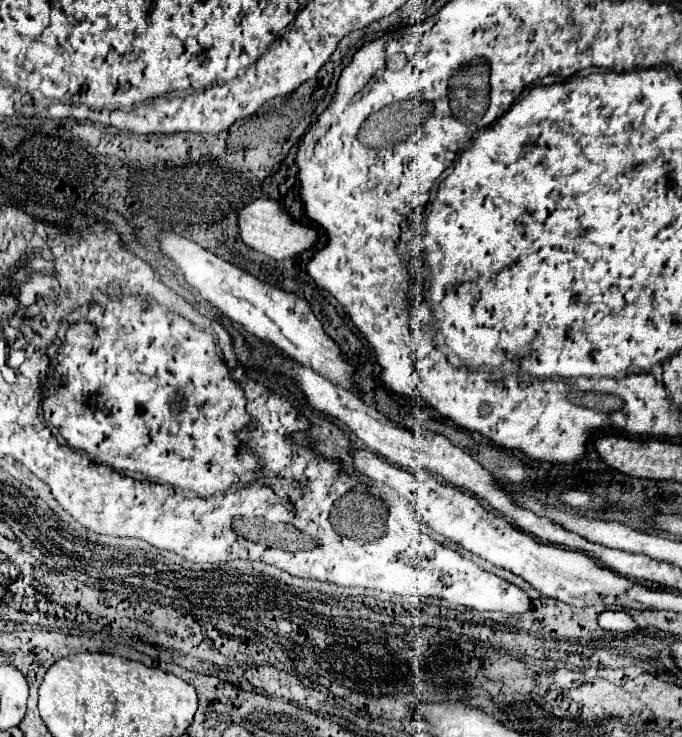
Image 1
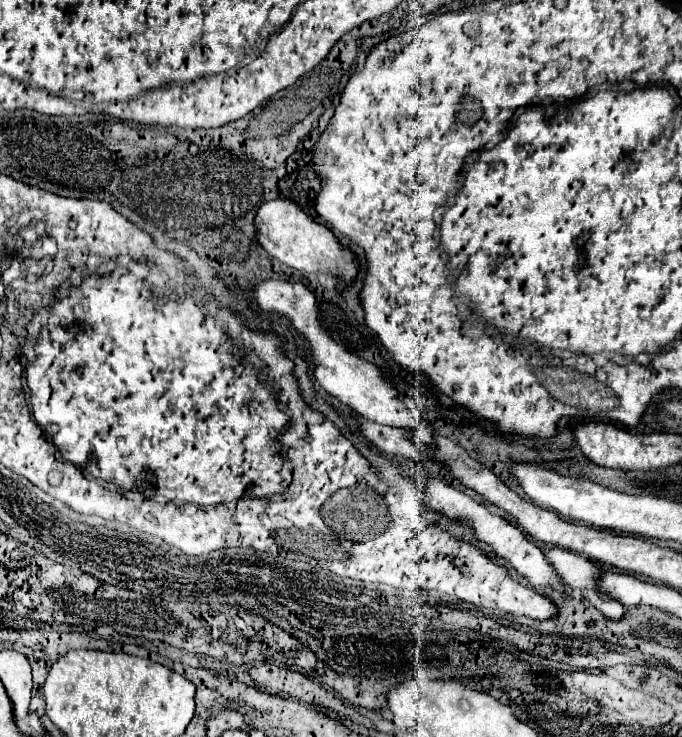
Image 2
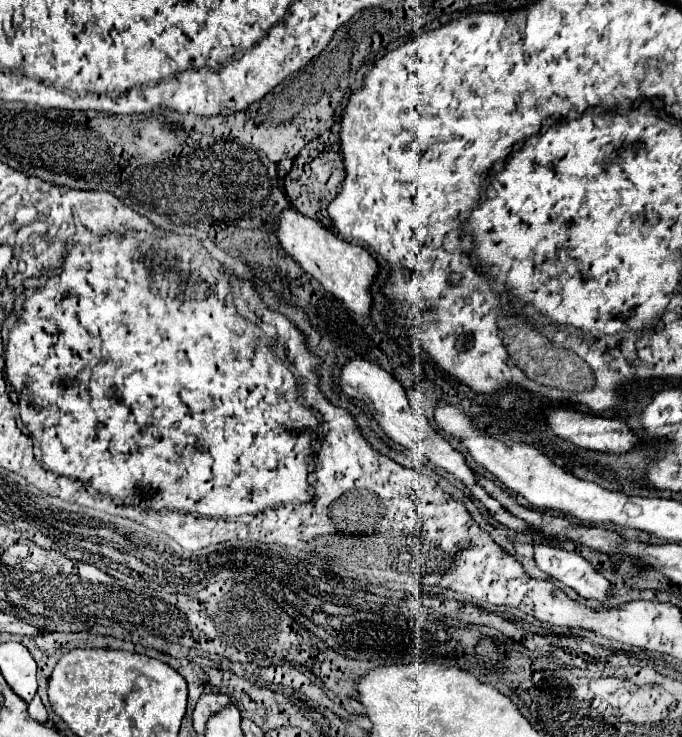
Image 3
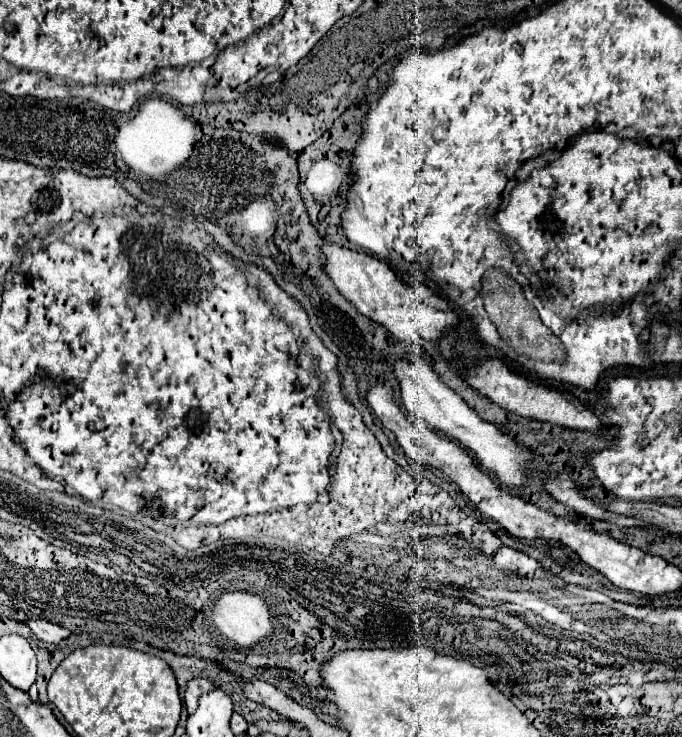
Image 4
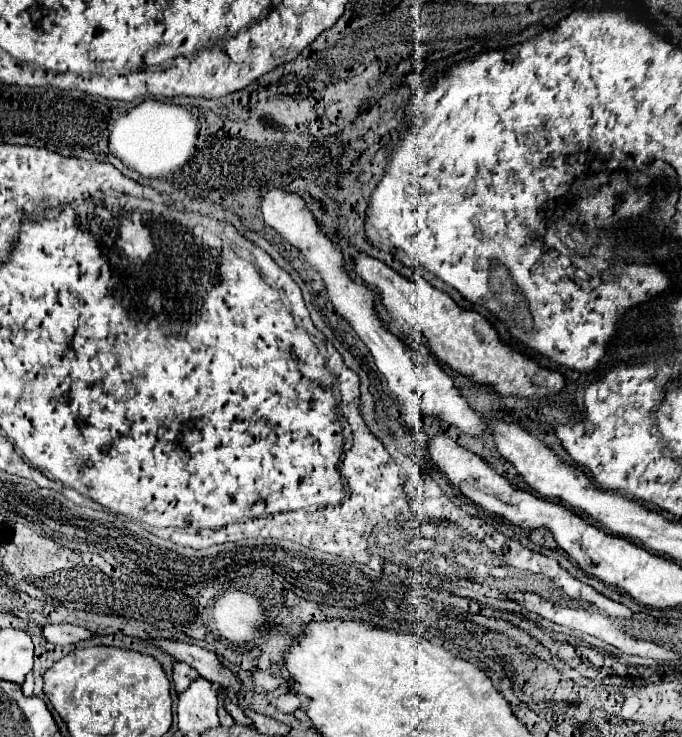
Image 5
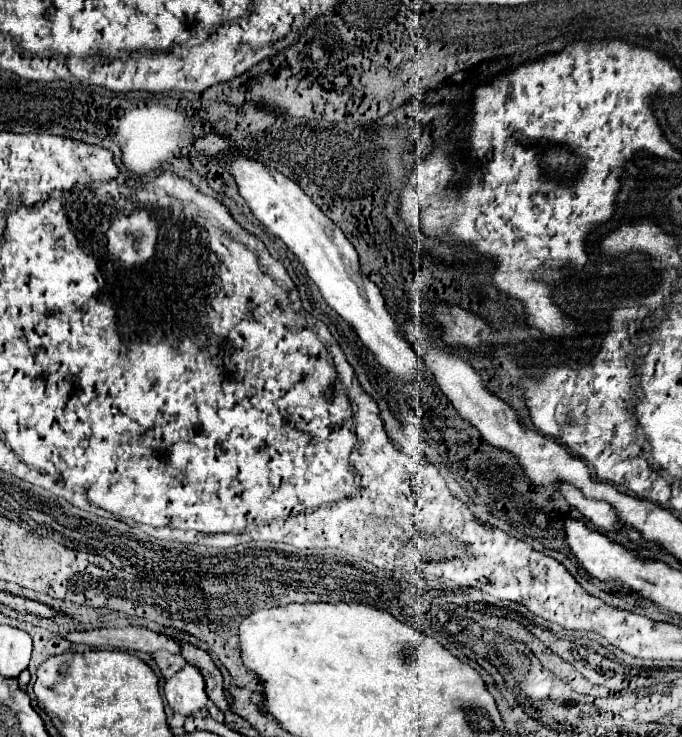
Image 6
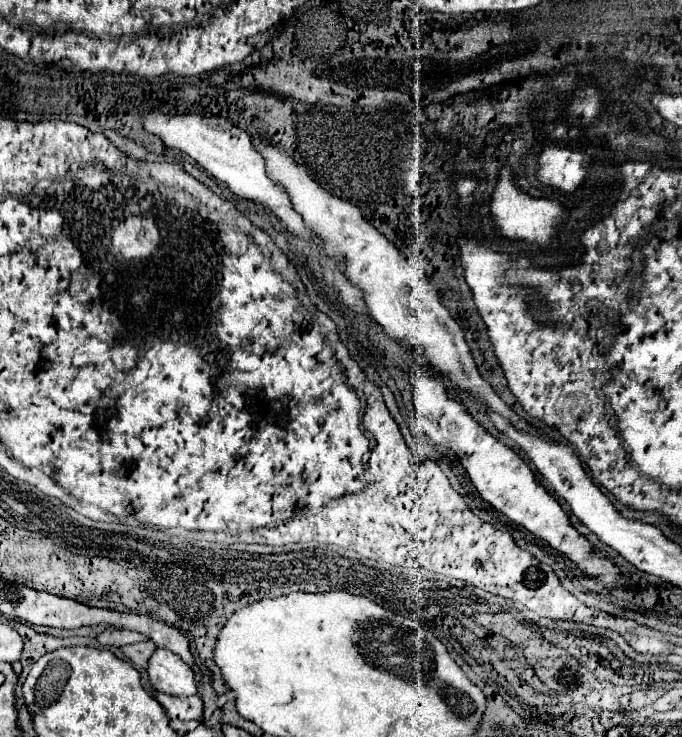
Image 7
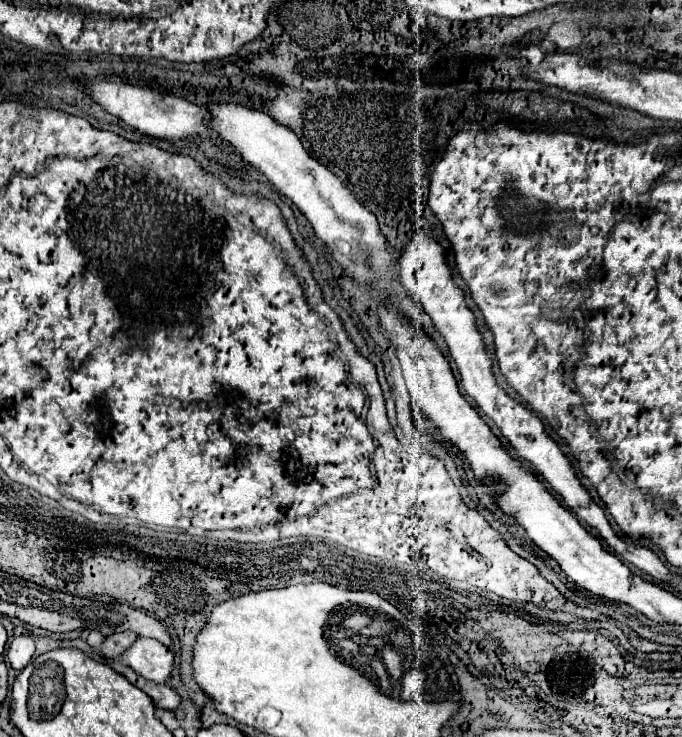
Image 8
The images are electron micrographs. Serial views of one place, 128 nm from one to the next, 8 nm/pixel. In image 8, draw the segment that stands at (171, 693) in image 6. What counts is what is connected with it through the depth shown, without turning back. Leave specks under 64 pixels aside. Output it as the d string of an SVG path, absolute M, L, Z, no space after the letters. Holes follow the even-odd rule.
M136 640L134 646L124 652L124 660L146 680L168 684L174 678L174 654L158 640Z

